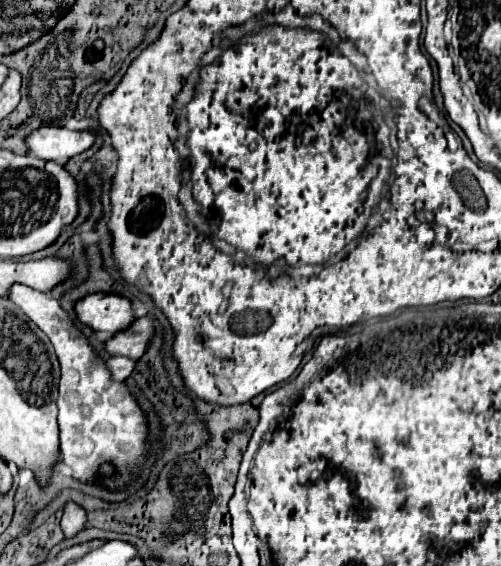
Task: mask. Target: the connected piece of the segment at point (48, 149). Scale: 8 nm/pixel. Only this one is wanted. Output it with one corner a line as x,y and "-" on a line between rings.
42,126
26,136
28,154
42,160
60,160
62,164
72,156
88,150
94,144
94,134
88,130
72,132
60,126

